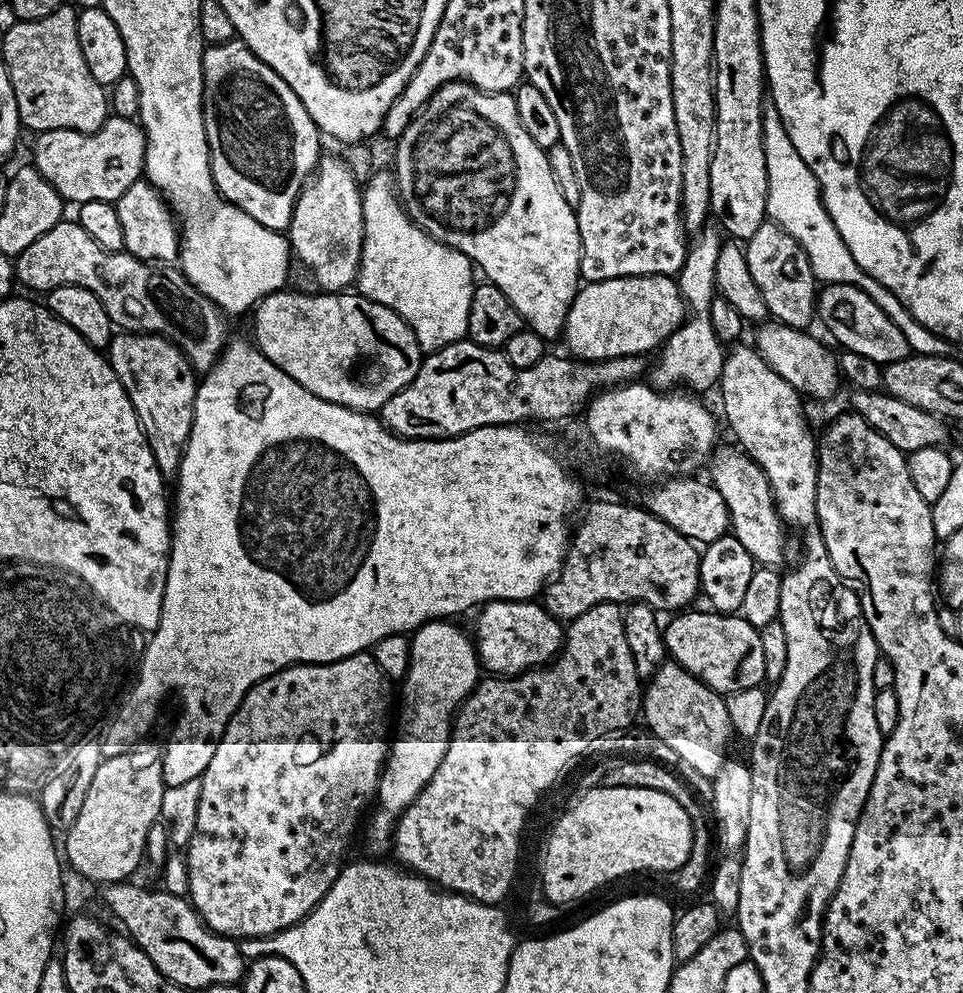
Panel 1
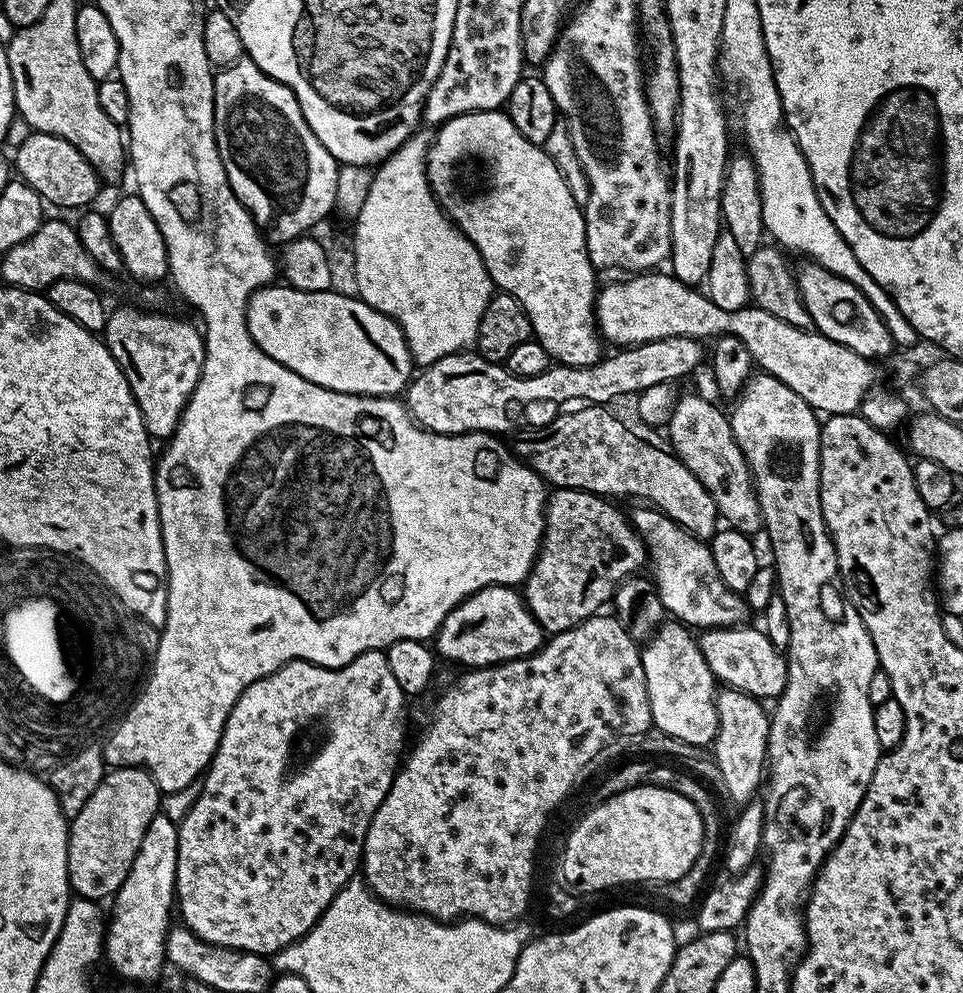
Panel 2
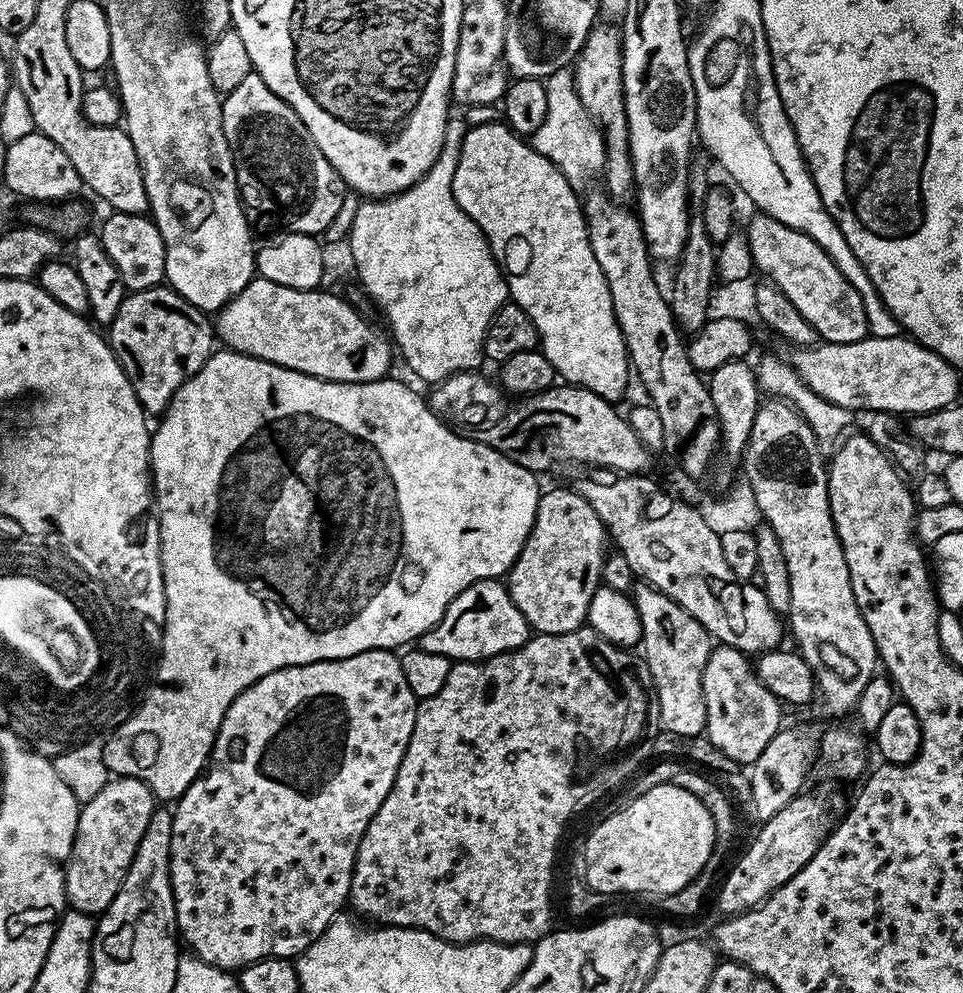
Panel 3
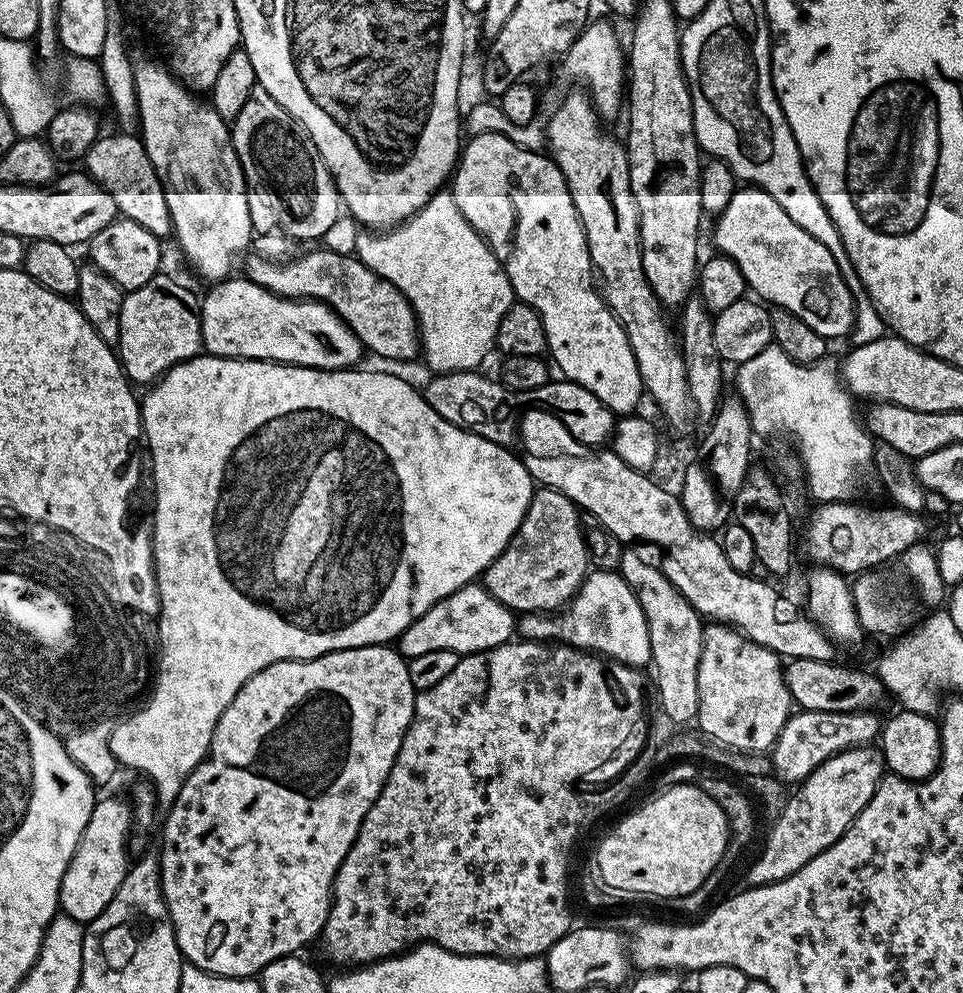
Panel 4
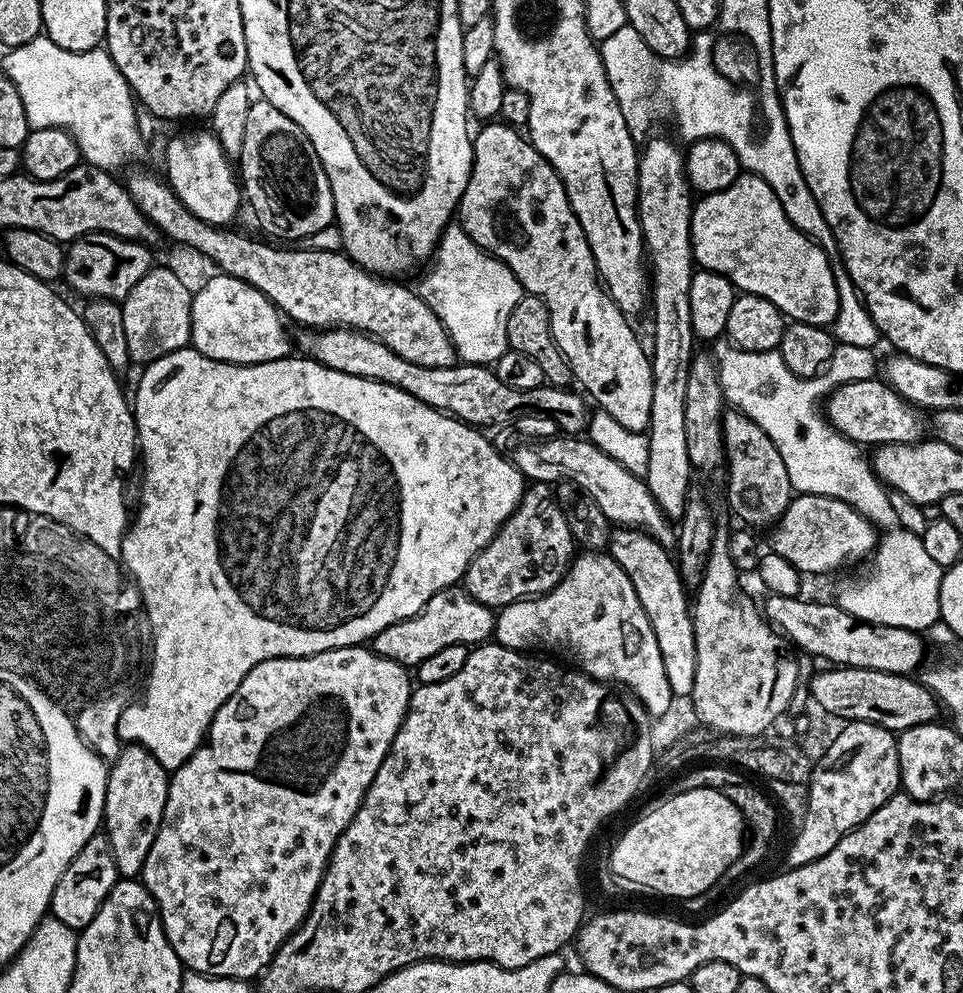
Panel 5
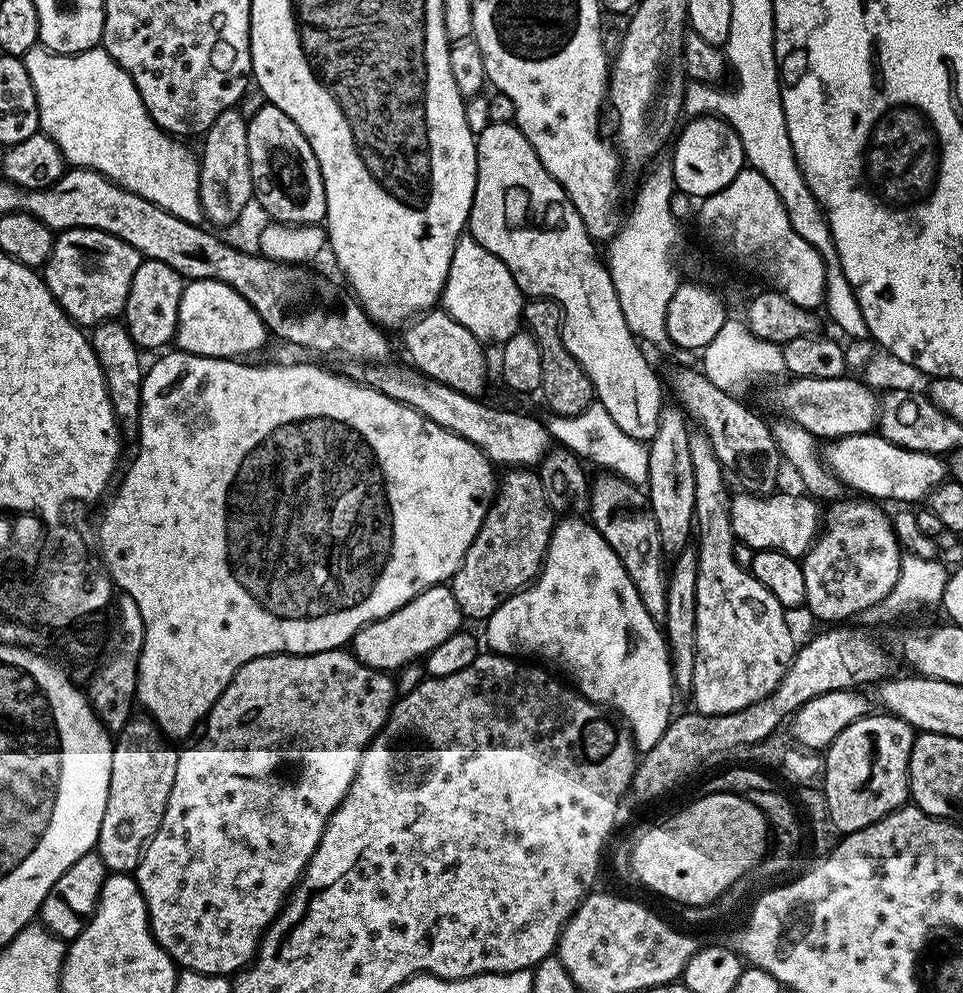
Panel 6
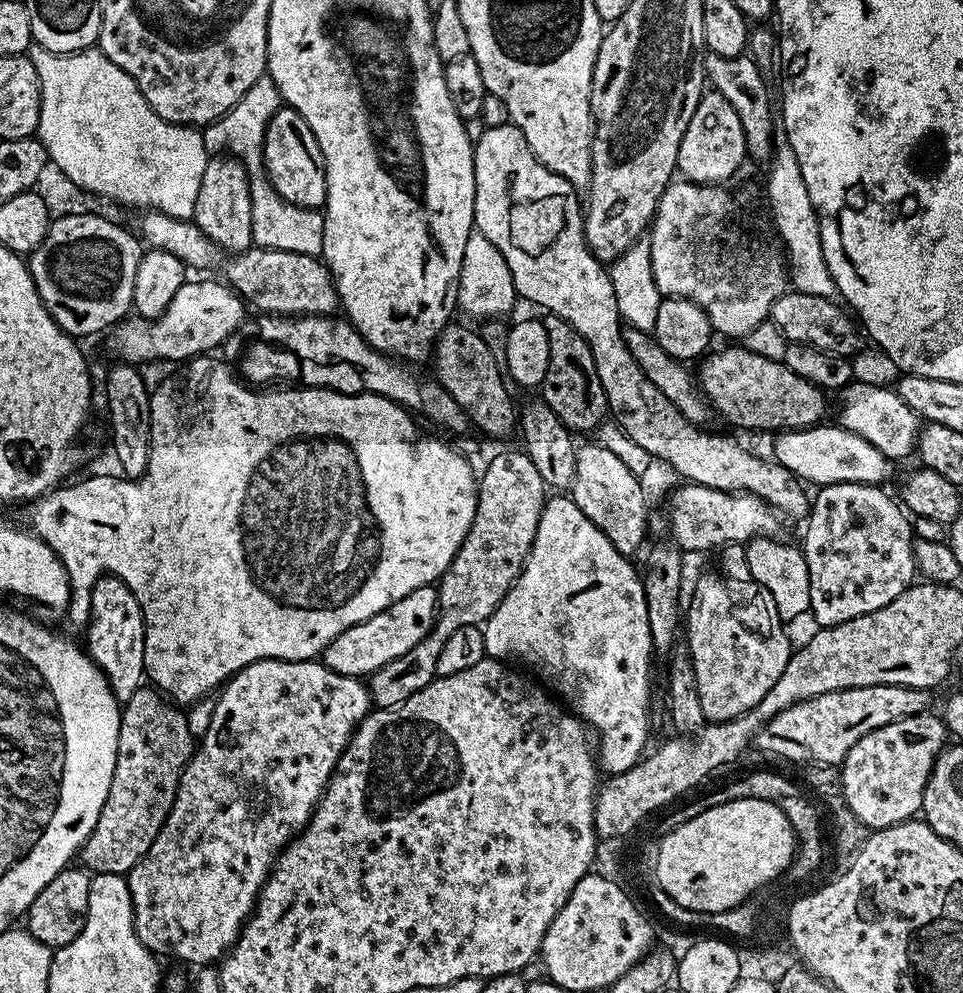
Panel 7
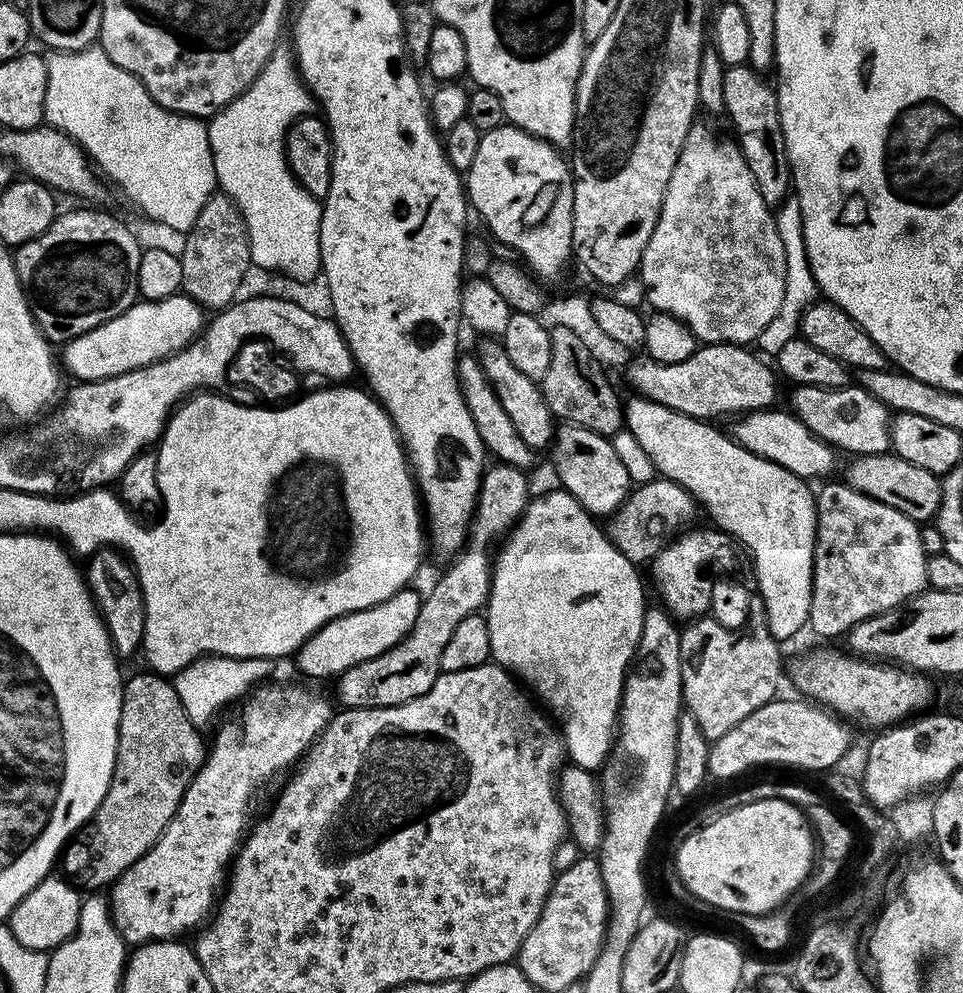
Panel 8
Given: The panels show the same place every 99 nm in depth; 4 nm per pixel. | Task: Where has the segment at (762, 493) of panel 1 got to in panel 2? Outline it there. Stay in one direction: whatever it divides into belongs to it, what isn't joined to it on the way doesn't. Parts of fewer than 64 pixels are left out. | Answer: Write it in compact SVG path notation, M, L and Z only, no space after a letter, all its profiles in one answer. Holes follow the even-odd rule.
M681 395L677 399L672 416L667 422L667 432L669 438L672 439L671 451L686 466L686 470L690 470L690 474L694 474L694 478L698 478L698 482L702 482L702 486L706 486L710 498L714 498L717 513L723 519L725 516L728 519L725 521L740 532L756 534L757 531L759 533L762 528L762 521L760 519L760 503L756 497L756 484L752 481L750 466L734 438L729 413L725 409L723 412L718 405L711 404L704 396Z

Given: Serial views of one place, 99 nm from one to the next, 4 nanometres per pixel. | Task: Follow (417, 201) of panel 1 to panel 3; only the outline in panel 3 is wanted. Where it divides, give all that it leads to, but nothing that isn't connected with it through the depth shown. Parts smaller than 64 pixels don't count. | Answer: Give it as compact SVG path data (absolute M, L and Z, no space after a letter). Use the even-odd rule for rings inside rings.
M507 123L500 124L480 124L477 128L469 127L464 134L462 142L462 154L458 158L458 170L454 170L454 198L458 206L469 216L488 239L490 250L494 254L496 263L500 265L504 273L504 281L508 284L508 294L511 303L516 304L534 322L534 326L540 335L539 349L550 358L550 366L554 366L557 377L561 381L577 388L585 388L609 402L617 402L624 396L624 391L628 388L628 372L630 376L630 361L628 358L628 347L624 341L622 330L616 321L614 306L610 298L610 286L606 282L606 274L602 274L602 266L598 266L598 258L594 258L594 250L590 246L588 237L588 222L585 209L582 207L581 197L566 182L566 178L556 167L548 161L545 156L538 154L532 149L531 143L527 139L521 138L508 127Z

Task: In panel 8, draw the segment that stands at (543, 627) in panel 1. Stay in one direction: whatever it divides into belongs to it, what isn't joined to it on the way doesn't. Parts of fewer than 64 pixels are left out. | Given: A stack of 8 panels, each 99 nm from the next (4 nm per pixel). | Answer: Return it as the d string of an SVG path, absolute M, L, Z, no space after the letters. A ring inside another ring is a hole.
M409 586L398 590L398 594L386 598L386 602L378 602L378 606L339 616L318 629L294 654L301 674L313 676L316 680L324 680L327 676L339 678L343 672L350 670L350 666L378 658L378 654L386 654L386 650L398 646L398 642L410 634L414 622L418 622L422 596L414 589Z

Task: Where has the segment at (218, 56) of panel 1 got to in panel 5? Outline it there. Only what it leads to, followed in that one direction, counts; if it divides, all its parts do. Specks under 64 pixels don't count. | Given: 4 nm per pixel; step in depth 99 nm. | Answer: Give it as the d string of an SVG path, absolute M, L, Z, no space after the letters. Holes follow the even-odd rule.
M263 98L253 99L250 115L246 118L246 135L238 157L238 176L242 181L242 192L246 204L252 207L256 220L264 232L280 242L304 242L307 236L316 236L327 224L333 223L336 207L326 178L326 170L306 134L278 106Z

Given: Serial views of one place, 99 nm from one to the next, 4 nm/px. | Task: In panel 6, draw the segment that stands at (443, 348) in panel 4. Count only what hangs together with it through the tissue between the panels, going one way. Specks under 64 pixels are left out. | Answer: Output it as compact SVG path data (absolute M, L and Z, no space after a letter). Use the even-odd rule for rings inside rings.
M470 234L461 236L456 243L450 274L446 278L442 297L443 311L466 326L474 338L485 345L503 345L515 332L521 331L526 297L510 270L490 250L486 250Z

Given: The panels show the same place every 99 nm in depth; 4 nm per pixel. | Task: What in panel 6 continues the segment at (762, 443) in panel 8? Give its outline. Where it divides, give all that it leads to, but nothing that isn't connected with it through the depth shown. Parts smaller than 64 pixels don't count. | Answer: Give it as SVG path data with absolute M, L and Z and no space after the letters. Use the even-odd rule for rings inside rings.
M875 431L866 434L854 434L841 440L831 441L822 452L823 463L828 471L840 481L845 489L853 488L853 493L876 502L884 500L920 500L923 501L928 493L943 484L946 479L946 464L943 459L934 454L926 454L918 450L906 450L902 446L894 446L894 442Z

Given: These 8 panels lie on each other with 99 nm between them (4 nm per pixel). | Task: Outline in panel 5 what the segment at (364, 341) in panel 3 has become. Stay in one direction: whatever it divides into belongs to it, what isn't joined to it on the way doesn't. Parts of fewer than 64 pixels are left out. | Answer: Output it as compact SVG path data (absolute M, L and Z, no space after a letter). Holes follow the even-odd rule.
M223 274L215 275L210 277L200 289L197 287L192 297L191 347L206 358L221 360L227 364L264 364L268 360L285 359L289 355L290 332L288 336L281 312L268 301L267 296L262 295L245 280Z

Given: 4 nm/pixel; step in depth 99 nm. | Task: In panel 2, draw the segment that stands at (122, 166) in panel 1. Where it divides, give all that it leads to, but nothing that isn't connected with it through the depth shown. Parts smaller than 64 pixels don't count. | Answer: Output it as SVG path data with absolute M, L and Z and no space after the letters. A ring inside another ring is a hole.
M29 131L28 137L14 150L14 172L25 184L29 184L40 199L49 205L57 204L60 208L76 208L84 210L102 187L90 162L70 142L58 138L54 134Z

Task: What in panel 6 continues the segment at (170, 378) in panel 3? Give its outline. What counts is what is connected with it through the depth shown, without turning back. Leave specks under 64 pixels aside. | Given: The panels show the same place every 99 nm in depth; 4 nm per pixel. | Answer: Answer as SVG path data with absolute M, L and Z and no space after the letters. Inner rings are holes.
M141 259L138 270L130 282L130 294L124 303L123 323L128 326L130 338L141 350L164 350L173 343L178 326L178 302L184 293L185 281L166 262Z

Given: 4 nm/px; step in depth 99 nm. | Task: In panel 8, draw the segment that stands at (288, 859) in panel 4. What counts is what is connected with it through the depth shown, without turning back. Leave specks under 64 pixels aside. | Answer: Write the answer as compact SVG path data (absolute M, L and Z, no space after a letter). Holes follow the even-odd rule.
M272 683L257 687L239 705L240 713L230 717L217 730L216 741L213 744L211 741L204 765L190 782L174 818L170 818L158 842L154 842L152 849L142 854L142 858L138 858L138 862L134 862L134 866L127 868L111 885L112 920L125 945L149 944L151 940L174 940L183 937L183 932L195 933L213 915L218 897L225 887L230 865L253 823L252 807L260 791L275 776L282 775L284 771L287 773L293 766L299 765L305 759L308 749L324 733L324 727L332 721L334 707L322 693L304 684Z

